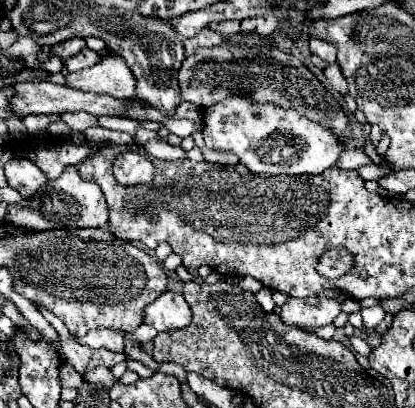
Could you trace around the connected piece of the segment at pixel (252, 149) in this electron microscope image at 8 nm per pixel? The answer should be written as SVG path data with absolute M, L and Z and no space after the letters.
M230 96L222 100L220 104L214 104L212 108L208 108L204 112L202 134L204 134L204 142L208 148L234 152L240 158L240 162L254 174L290 174L290 176L322 174L324 170L334 166L334 162L338 160L344 148L340 146L340 142L336 142L336 138L332 138L330 130L324 130L324 126L316 126L314 122L308 122L288 110L278 110L278 106L272 106L272 104L260 106L240 96Z

